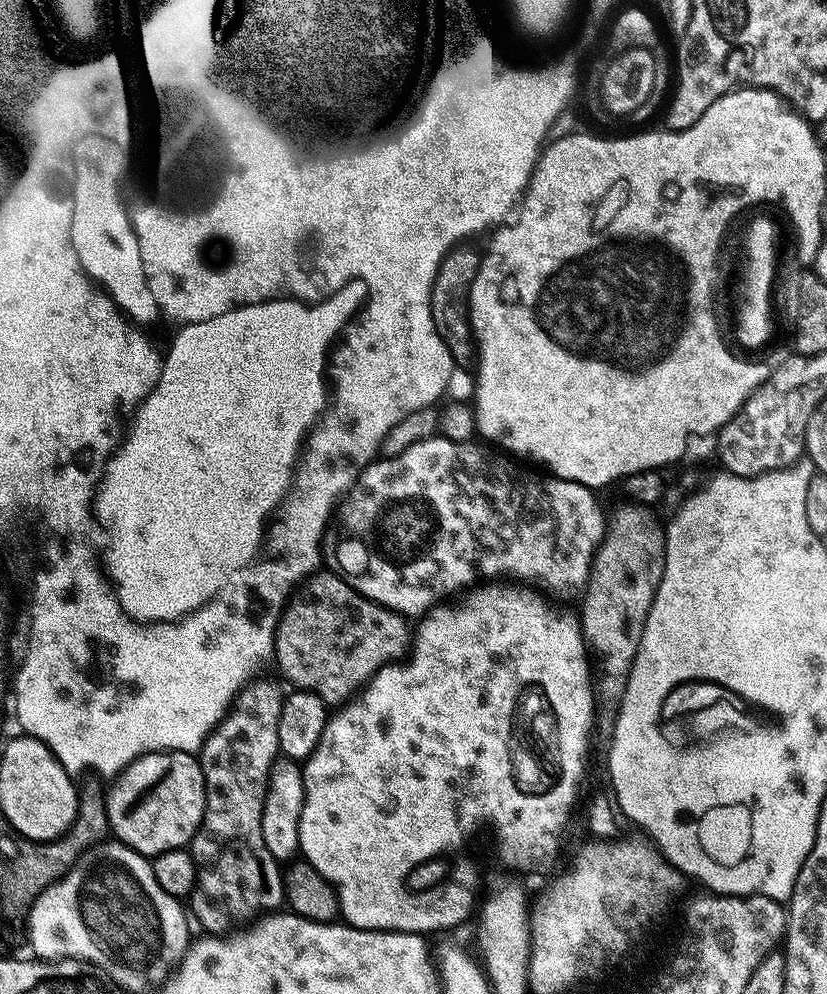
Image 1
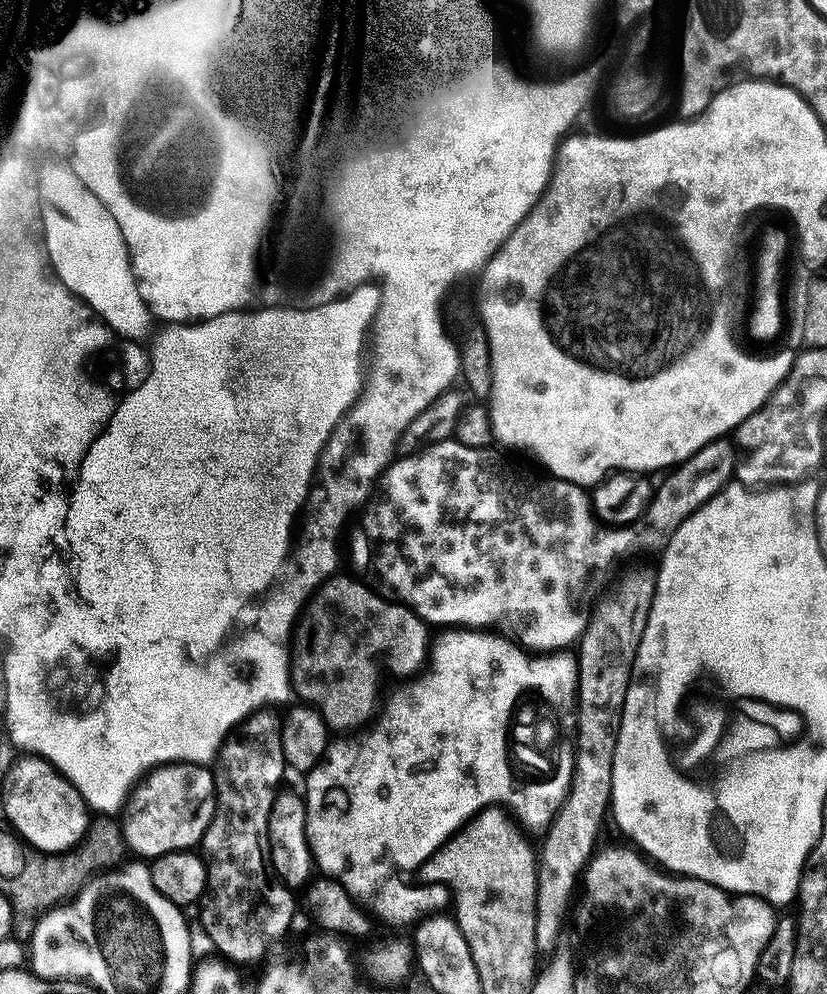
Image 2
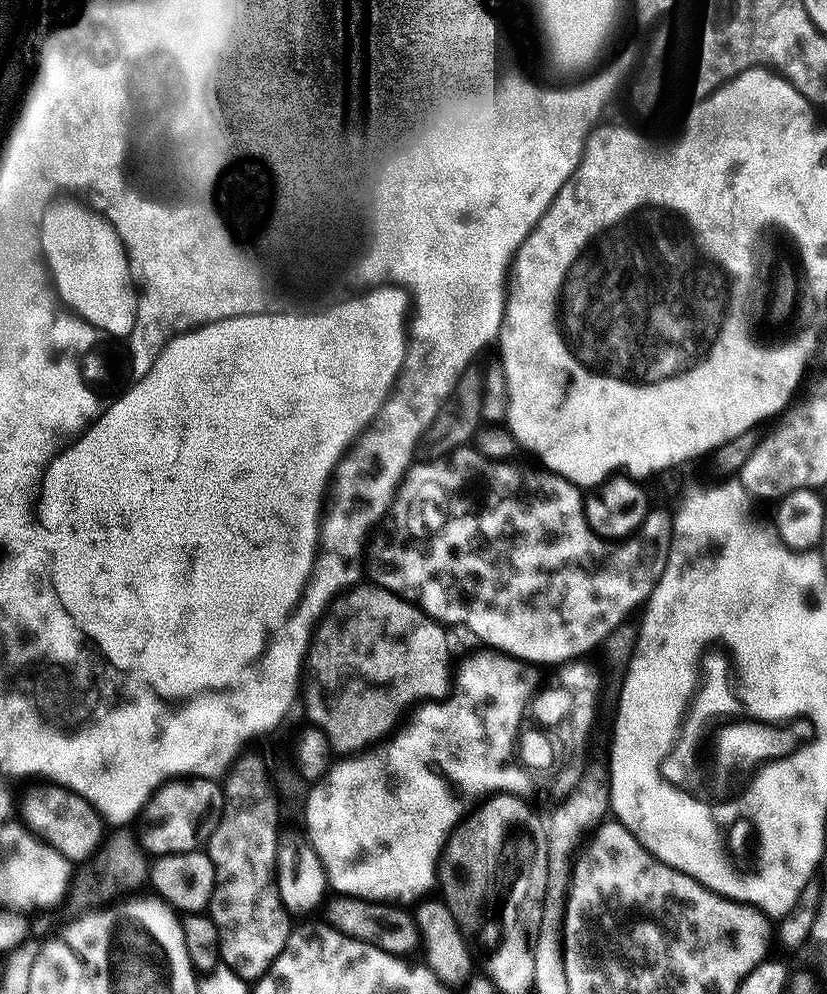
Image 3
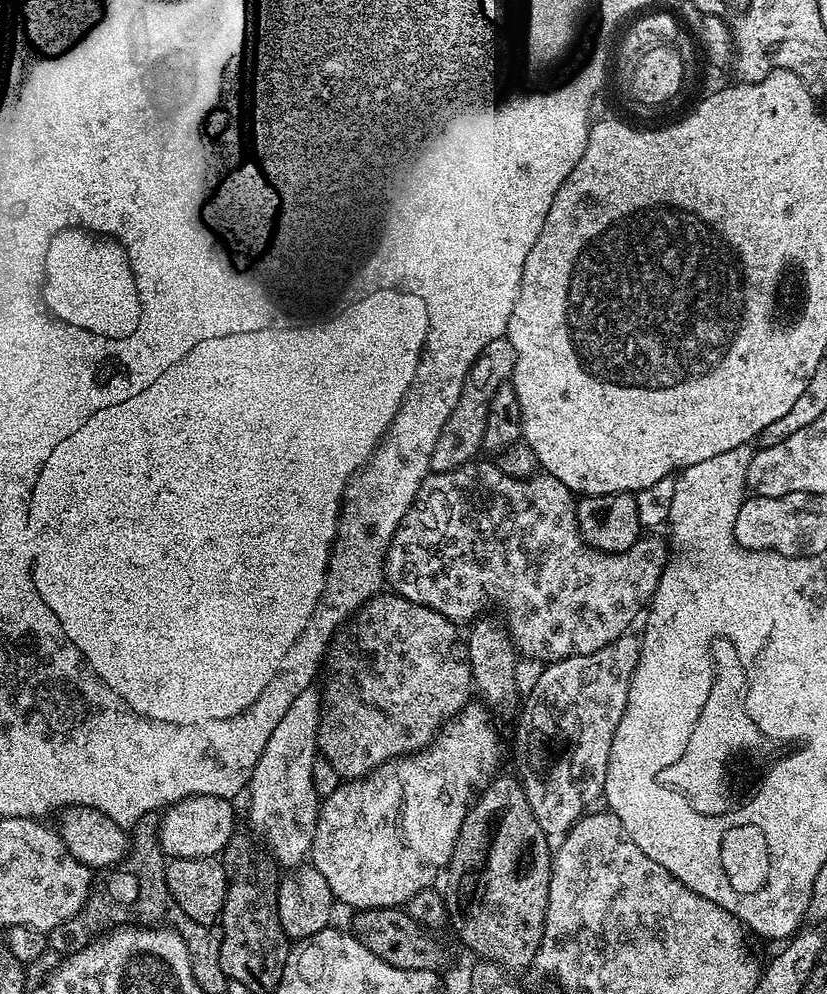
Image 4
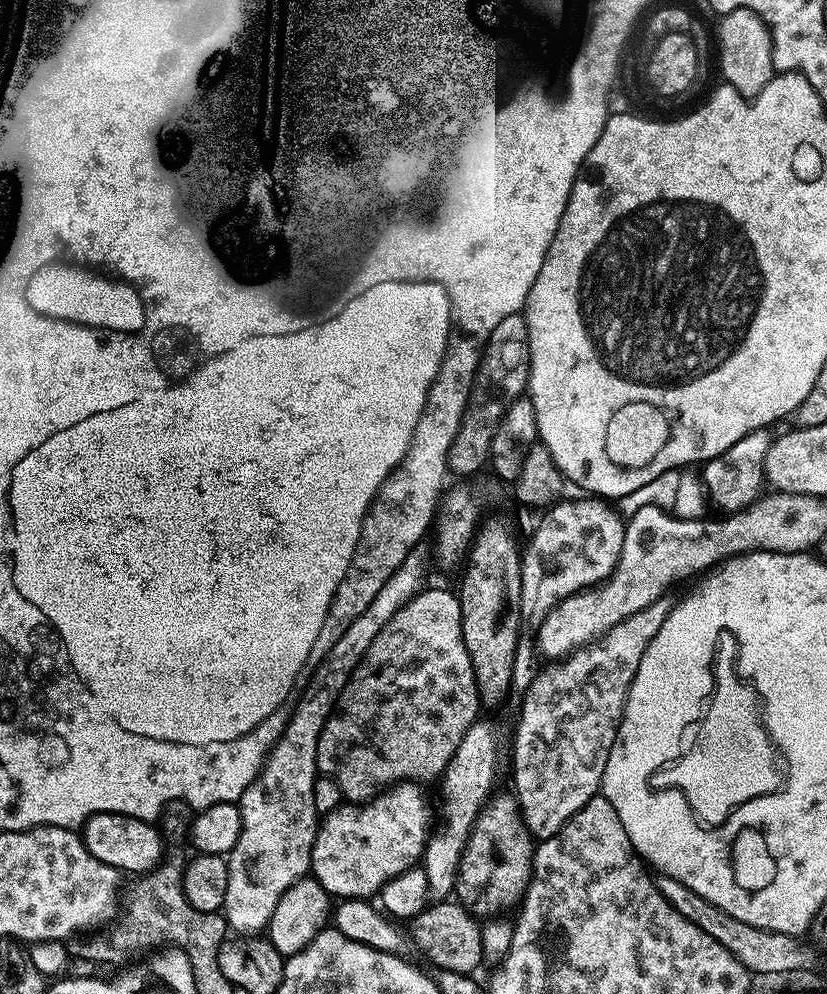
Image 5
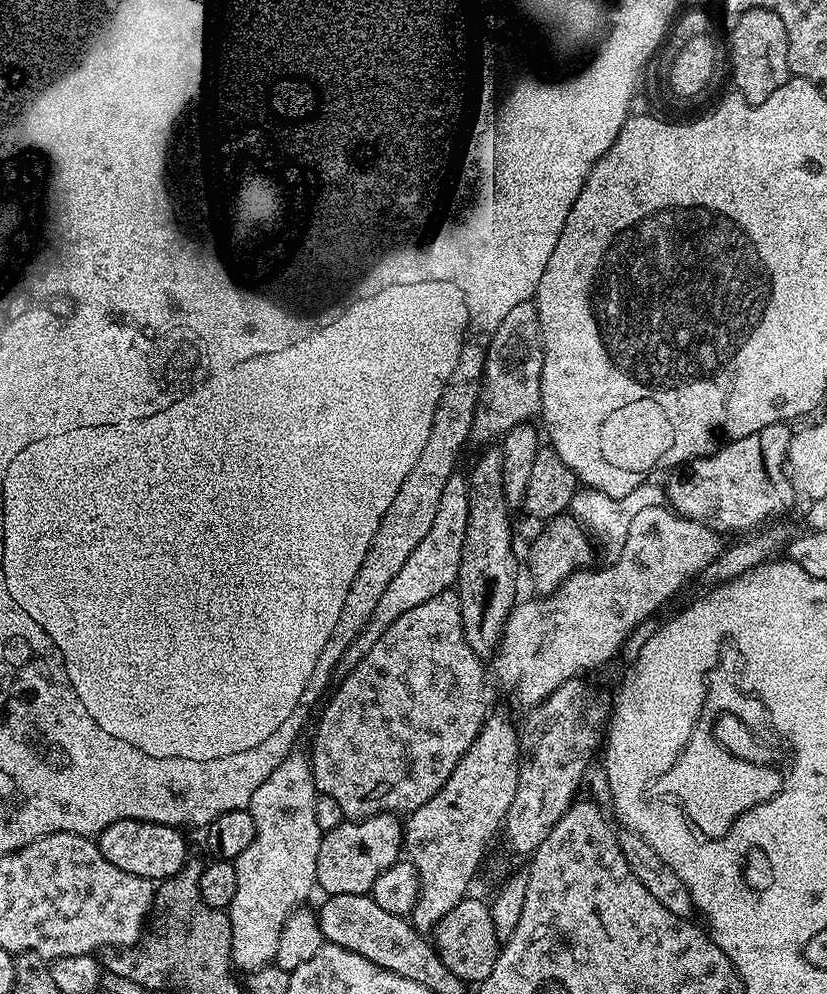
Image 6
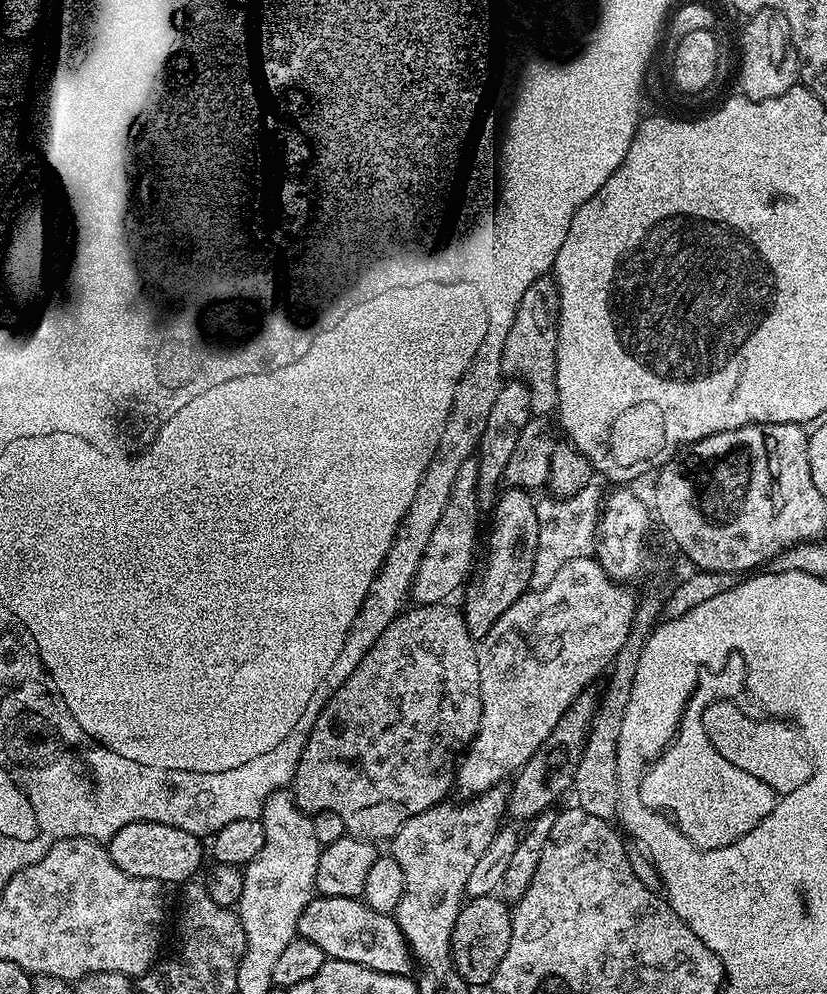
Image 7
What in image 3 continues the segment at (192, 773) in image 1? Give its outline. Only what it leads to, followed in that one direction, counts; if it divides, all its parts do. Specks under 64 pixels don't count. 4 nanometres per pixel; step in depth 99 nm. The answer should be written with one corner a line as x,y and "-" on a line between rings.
207,776
172,778
155,789
144,805
144,829
139,829
138,839
145,853
153,857
175,852
194,852
207,841
223,811
224,789
215,779

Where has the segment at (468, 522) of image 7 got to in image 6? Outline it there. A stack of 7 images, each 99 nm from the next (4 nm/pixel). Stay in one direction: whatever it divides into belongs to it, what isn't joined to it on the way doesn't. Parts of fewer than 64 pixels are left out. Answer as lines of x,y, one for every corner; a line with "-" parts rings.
453,474
442,489
442,498
438,502
438,514
434,514
434,526
430,526
430,534
426,534
426,538
422,538
422,542
418,542
418,546
414,546
410,558
406,558
406,566
402,566
402,570
398,570
398,574
394,574
394,578
390,581
390,586
386,586
382,598
378,598
378,606
374,608
374,614
370,614
370,618
364,629
358,634
358,638
354,638
354,642
350,642
350,646
338,657
339,663
344,663
345,669
353,668
358,662
362,662
362,658
366,658
366,654
370,654
370,650
374,650
374,642
378,642
378,638
382,638
382,634
386,634
386,630
390,630
390,626
394,626
394,622
398,618
402,618
402,614
406,614
406,610
414,610
414,606
422,606
422,602
430,602
430,598
449,591
459,581
467,521
468,482
463,475

